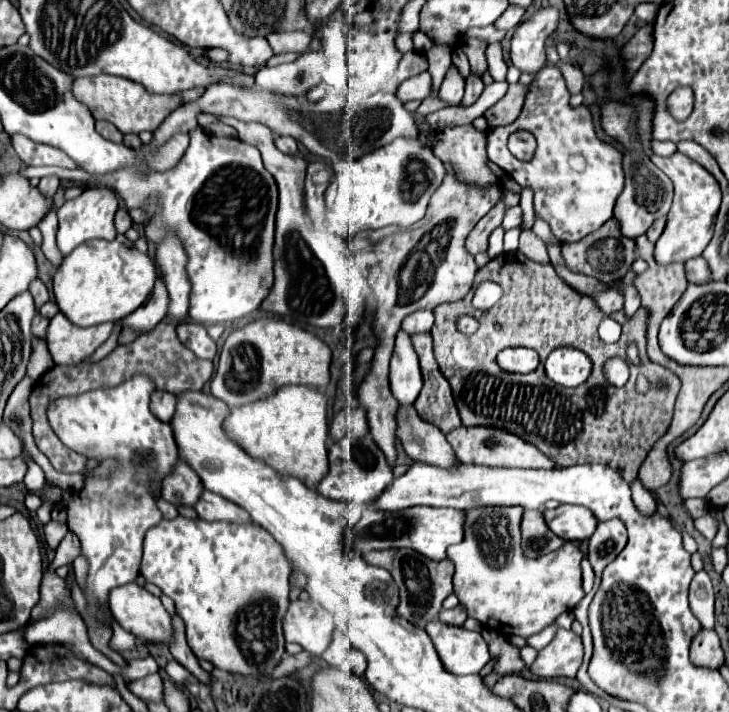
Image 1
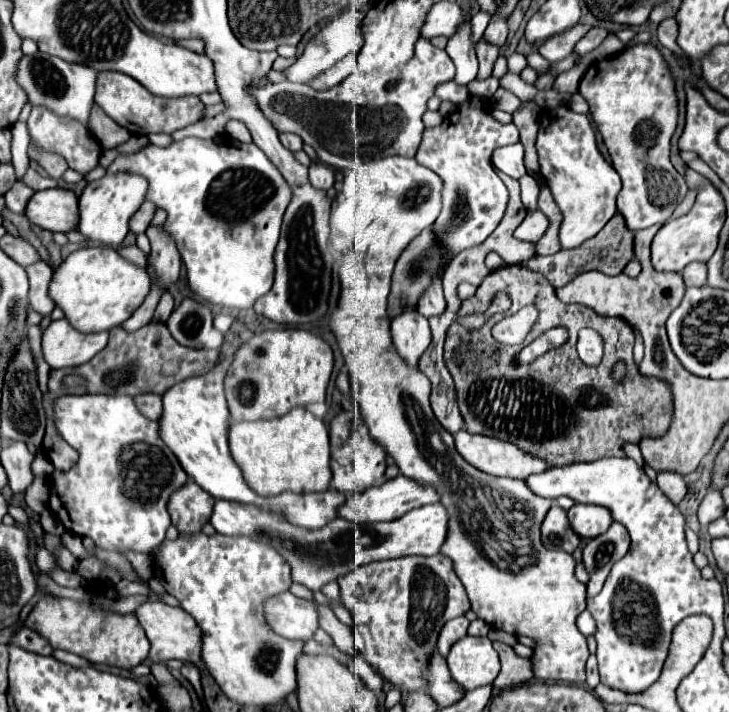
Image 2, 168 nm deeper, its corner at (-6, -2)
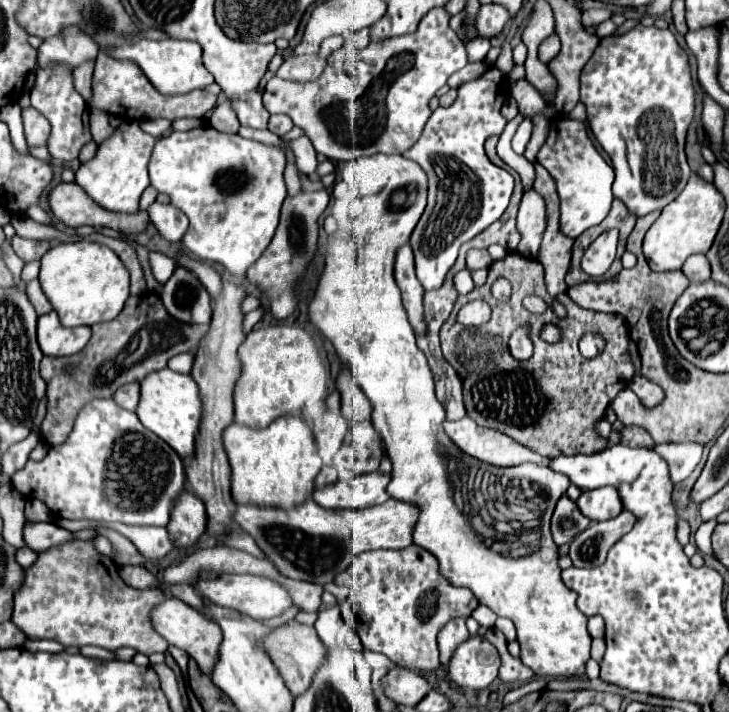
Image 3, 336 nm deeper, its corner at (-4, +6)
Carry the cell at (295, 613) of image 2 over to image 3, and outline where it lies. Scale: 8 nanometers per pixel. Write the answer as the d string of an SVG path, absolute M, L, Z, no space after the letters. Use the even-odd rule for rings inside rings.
M217 575L215 579L199 579L197 585L193 585L199 595L209 599L215 605L235 609L243 615L249 615L253 619L269 619L275 615L281 615L285 609L293 605L289 593L275 581L259 575Z

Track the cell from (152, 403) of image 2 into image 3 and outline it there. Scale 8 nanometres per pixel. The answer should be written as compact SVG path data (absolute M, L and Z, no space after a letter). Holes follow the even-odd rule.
M129 383L129 385L119 387L113 393L113 401L117 405L121 405L123 409L127 409L127 411L135 411L135 407L139 403L139 385L137 383Z

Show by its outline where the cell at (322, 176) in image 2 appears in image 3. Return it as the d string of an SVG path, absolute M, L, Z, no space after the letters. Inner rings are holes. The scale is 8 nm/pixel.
M301 135L299 139L287 141L287 143L289 143L289 147L293 149L293 153L297 157L297 169L303 171L303 173L307 173L307 175L315 173L315 167L317 167L317 157L315 155L317 153L315 153L311 141L305 135Z

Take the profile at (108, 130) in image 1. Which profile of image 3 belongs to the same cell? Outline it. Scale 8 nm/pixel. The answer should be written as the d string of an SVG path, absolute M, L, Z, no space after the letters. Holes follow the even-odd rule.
M85 61L79 67L73 69L73 79L75 79L75 89L89 101L91 97L91 73L93 73L93 61Z

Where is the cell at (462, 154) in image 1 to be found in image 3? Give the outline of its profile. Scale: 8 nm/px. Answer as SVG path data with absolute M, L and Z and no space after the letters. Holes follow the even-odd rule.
M493 65L481 77L463 83L457 91L459 95L455 103L445 109L435 109L419 141L403 153L403 157L417 161L429 179L429 203L409 239L413 253L415 253L417 279L427 291L437 289L437 285L443 283L443 277L447 275L447 271L453 267L457 259L459 247L465 241L479 235L483 229L487 229L491 223L495 223L503 215L503 211L509 205L509 197L513 193L513 177L505 169L493 165L487 159L485 149L483 149L485 139L491 135L501 135L507 125L505 117L501 115L501 107L509 97L509 77Z

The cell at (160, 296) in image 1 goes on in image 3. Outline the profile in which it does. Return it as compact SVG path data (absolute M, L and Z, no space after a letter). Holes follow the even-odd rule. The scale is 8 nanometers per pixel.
M151 203L147 209L151 223L157 227L157 231L169 239L169 241L181 241L181 237L185 235L189 221L187 215L179 209L175 209L171 203L163 205L163 203Z

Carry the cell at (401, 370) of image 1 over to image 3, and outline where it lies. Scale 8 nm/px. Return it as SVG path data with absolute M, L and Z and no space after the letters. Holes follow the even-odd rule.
M403 245L397 249L395 257L395 281L403 295L403 307L407 311L407 317L411 321L411 327L417 331L417 335L425 333L425 321L423 321L423 287L419 279L415 277L415 263L413 263L413 251L411 245Z

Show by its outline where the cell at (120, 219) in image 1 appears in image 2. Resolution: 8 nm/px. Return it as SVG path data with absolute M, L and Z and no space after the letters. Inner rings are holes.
M145 201L145 203L139 207L139 211L131 217L129 229L131 229L133 233L145 233L145 229L149 227L149 221L151 221L151 217L153 217L153 211L155 211L155 205Z

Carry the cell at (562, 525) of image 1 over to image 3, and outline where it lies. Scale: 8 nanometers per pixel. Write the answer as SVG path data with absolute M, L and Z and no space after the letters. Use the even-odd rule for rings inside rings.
M599 487L593 491L583 491L577 505L591 521L607 521L623 511L623 501L619 499L615 487Z

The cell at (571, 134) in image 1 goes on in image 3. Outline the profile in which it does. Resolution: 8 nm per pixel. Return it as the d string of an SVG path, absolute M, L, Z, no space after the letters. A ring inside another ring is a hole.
M569 119L553 121L549 137L537 155L537 161L549 171L549 175L557 183L557 193L561 199L559 231L565 237L577 239L583 231L599 225L607 217L613 201L613 167L605 163L605 159L591 143L585 123Z

